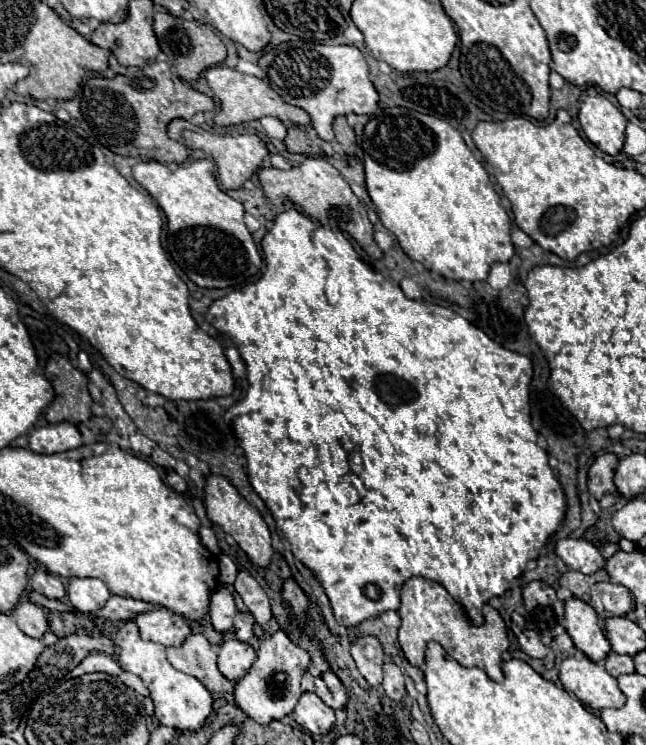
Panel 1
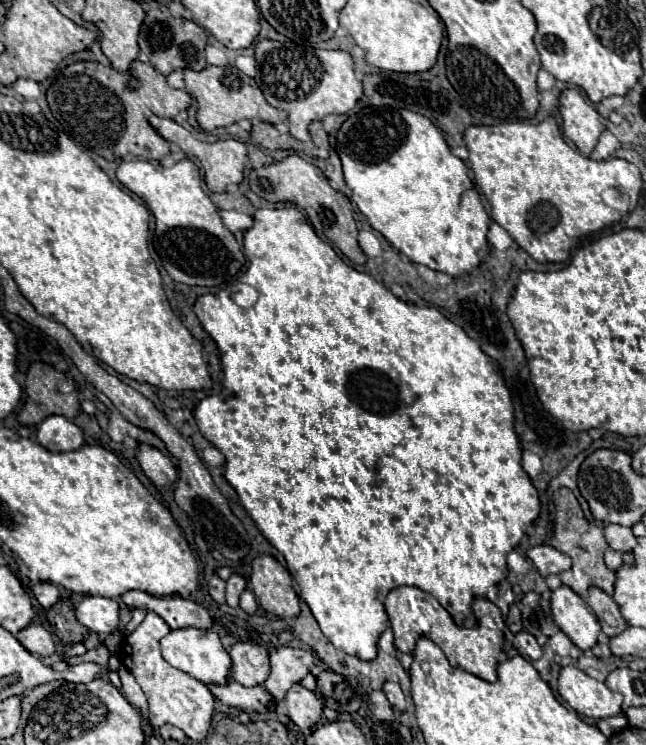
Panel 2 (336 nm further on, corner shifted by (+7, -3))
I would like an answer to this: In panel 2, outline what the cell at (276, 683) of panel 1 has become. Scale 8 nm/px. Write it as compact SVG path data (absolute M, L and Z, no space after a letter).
M280 647L270 655L270 665L272 673L264 681L264 687L278 703L294 683L300 683L310 673L314 667L314 655L304 649Z

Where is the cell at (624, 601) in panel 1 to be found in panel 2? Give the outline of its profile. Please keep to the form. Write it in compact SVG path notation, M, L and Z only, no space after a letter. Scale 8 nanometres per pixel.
M590 587L588 589L588 597L586 597L586 603L592 607L592 611L596 613L600 625L602 625L602 631L608 635L608 637L616 637L620 635L628 623L624 621L624 617L620 615L620 609L616 605L616 601L606 595L604 591L600 591L598 587Z

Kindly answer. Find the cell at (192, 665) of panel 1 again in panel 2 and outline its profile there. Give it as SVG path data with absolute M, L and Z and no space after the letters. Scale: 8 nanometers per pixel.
M234 679L228 681L226 687L212 687L210 691L214 697L218 697L222 703L230 705L230 707L238 707L246 713L264 713L268 709L272 709L274 699L272 695L264 689L264 687L242 687L240 683L236 683Z

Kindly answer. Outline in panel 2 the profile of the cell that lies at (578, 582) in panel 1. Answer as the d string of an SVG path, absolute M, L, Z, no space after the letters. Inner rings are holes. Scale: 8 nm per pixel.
M558 489L558 491L554 493L554 501L556 501L558 517L556 517L554 533L552 533L552 537L550 537L550 545L556 547L558 551L570 555L570 559L572 559L570 571L564 571L564 573L558 575L560 581L562 581L564 585L568 585L572 591L576 591L580 597L586 595L586 591L588 591L590 585L596 585L596 587L600 587L604 593L612 595L612 593L614 593L616 575L604 565L604 551L608 549L608 543L606 543L606 539L604 539L602 527L596 527L594 523L590 523L590 521L584 517L584 513L582 513L582 509L580 509L580 505L578 505L578 501L576 501L576 497L572 495L570 489ZM566 509L570 509L572 515L566 515Z

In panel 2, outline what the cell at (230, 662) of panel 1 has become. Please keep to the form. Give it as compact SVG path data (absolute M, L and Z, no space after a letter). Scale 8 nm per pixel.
M236 643L230 649L230 657L232 657L232 679L244 687L256 687L262 685L266 681L266 677L270 675L270 663L268 663L268 651L256 643Z

